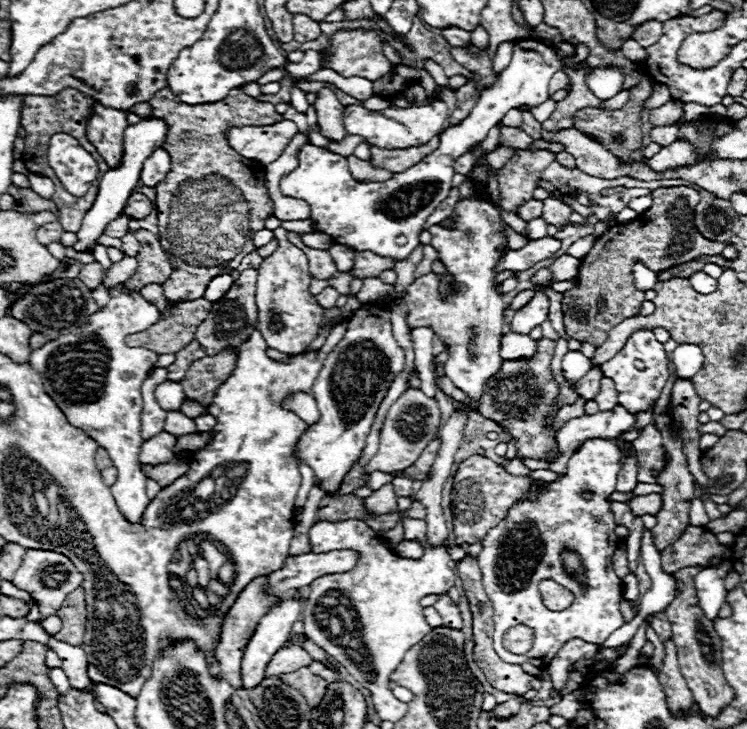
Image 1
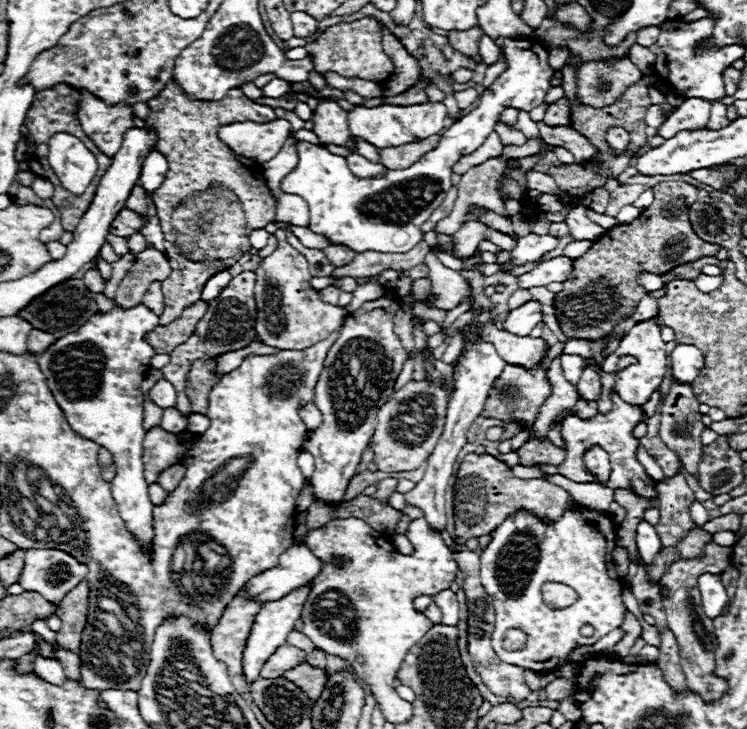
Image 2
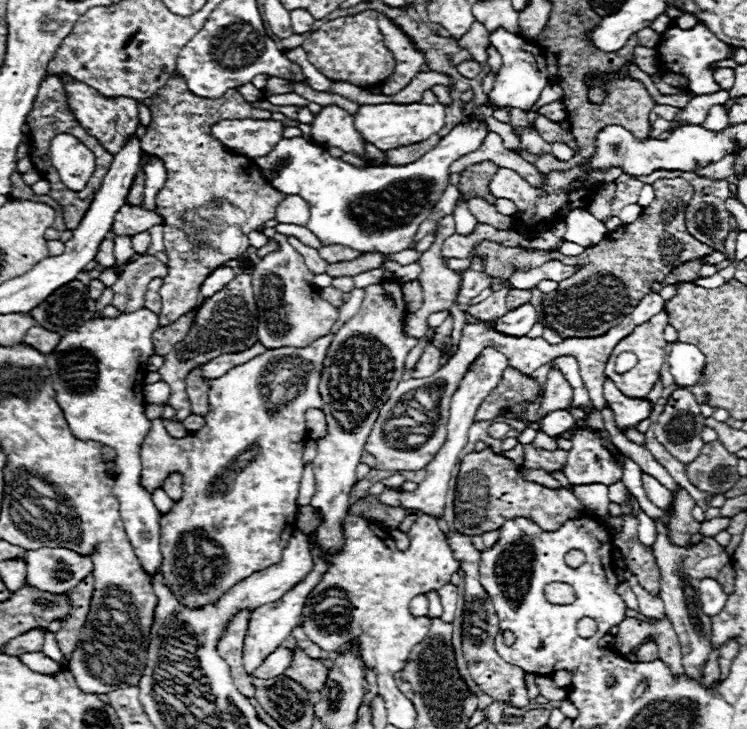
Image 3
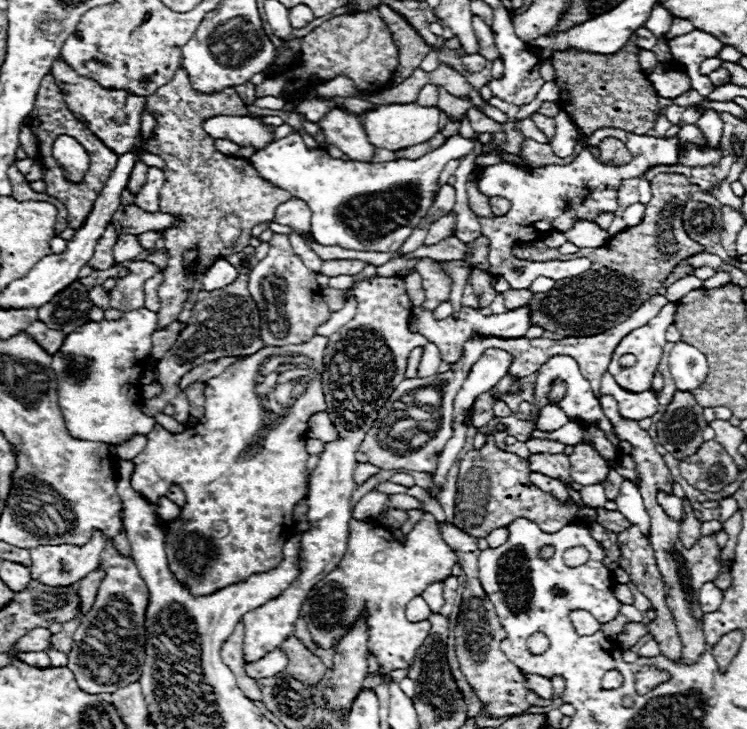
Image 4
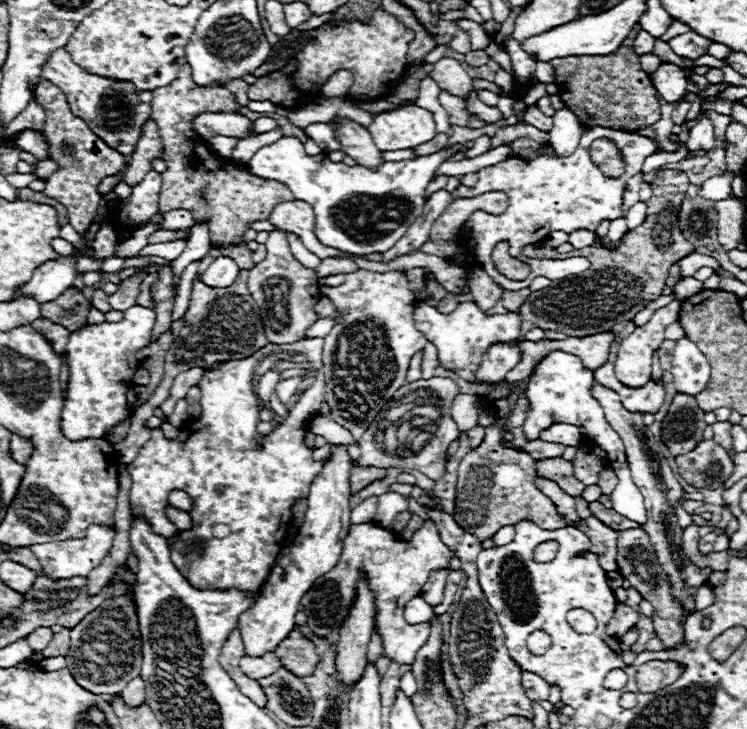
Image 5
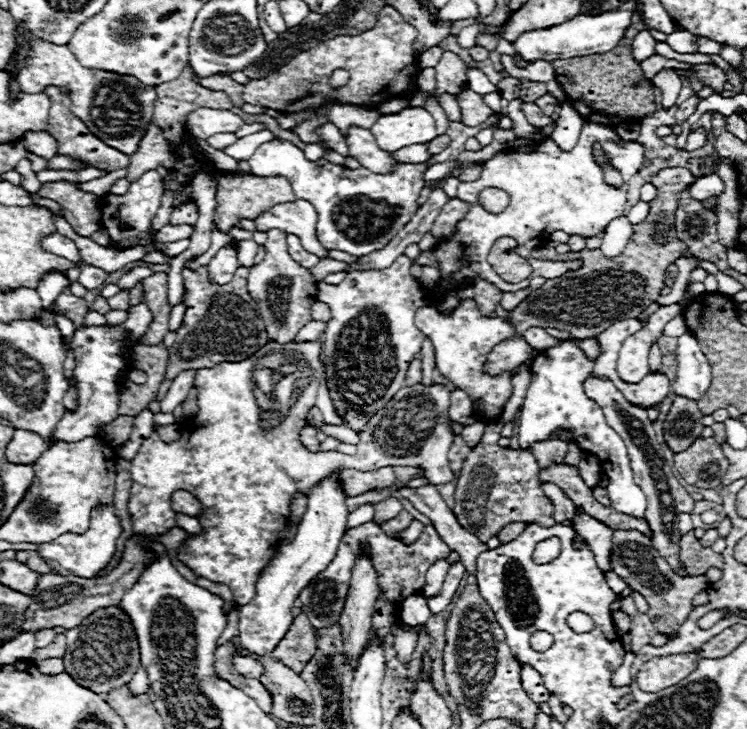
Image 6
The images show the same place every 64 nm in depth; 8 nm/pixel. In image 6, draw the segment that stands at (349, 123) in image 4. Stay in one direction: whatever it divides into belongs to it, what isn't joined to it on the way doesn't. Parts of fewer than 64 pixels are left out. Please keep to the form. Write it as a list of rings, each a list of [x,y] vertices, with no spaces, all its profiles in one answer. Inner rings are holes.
[[[352,126],[348,136],[346,136],[346,144],[350,150],[350,156],[356,158],[364,168],[368,170],[376,170],[376,174],[384,174],[388,170],[394,170],[396,164],[400,164],[392,152],[380,150],[376,146],[376,138],[370,130],[360,128],[360,126]]]

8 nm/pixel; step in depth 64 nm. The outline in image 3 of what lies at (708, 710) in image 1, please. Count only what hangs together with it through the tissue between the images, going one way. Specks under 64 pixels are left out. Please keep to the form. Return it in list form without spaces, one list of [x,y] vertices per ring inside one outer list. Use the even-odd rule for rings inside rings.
[[[654,520],[656,526],[656,542],[654,542],[654,556],[660,566],[660,598],[666,608],[666,616],[672,622],[680,646],[682,646],[682,666],[686,674],[698,676],[700,670],[704,668],[706,658],[710,656],[712,644],[710,644],[710,618],[702,612],[700,606],[700,594],[698,594],[698,584],[704,578],[716,578],[720,572],[720,566],[726,566],[730,562],[726,550],[720,544],[708,544],[708,550],[688,550],[684,546],[676,546],[670,542],[670,532],[668,524],[664,520]]]

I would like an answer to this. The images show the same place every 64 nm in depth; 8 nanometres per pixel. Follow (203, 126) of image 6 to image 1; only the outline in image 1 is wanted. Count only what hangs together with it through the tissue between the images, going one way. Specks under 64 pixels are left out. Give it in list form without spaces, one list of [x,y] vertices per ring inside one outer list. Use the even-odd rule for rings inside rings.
[[[282,120],[272,126],[230,128],[226,132],[226,138],[238,154],[244,154],[246,158],[258,160],[266,166],[282,154],[294,134],[298,134],[296,124],[290,120]]]

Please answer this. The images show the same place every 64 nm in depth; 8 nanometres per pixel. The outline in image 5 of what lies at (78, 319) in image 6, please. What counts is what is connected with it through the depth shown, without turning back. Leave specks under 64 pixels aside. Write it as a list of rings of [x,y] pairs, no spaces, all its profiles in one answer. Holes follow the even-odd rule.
[[[68,288],[60,298],[42,304],[42,316],[62,324],[66,330],[74,332],[86,324],[86,316],[90,310],[90,302],[84,298],[82,292]]]

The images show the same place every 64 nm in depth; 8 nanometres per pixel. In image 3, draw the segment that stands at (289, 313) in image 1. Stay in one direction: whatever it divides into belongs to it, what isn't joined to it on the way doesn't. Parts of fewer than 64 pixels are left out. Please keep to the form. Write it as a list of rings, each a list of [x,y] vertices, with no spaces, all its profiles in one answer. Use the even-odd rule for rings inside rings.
[[[274,234],[278,250],[264,256],[252,272],[252,290],[260,310],[276,312],[274,318],[258,320],[258,338],[266,348],[294,346],[302,348],[312,344],[316,338],[326,336],[330,326],[338,318],[338,308],[320,298],[320,290],[314,286],[314,274],[306,268],[304,258],[288,244],[284,234]]]

